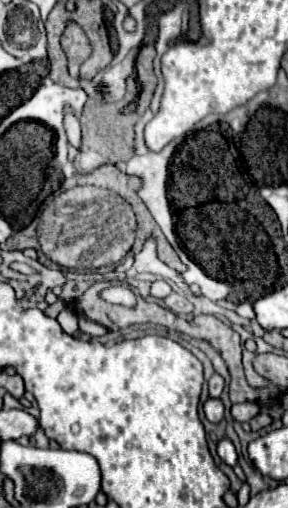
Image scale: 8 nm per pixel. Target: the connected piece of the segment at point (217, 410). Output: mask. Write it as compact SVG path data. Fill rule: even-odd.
M208 398L204 402L204 414L210 422L220 422L224 418L224 404L220 398Z

